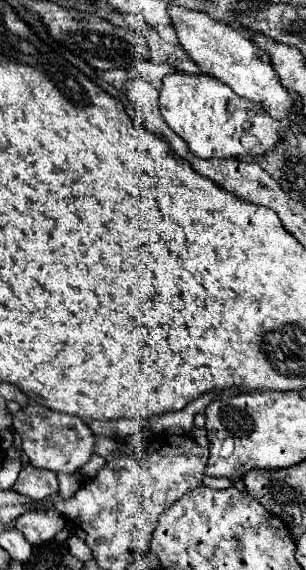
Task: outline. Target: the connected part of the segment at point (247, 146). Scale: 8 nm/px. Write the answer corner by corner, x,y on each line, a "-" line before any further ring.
174,71
170,75
166,75
162,79
162,89
160,89
160,113
164,117
164,121
170,125
170,129
180,135
190,151
200,157
200,159
212,159
212,157
262,157
266,153
270,153
280,141
282,141
282,133
290,129
288,121
276,121
272,119
268,113
264,113
262,105
256,105
248,99
238,97
228,85
224,85
222,81
204,75
204,73
184,73
184,71

